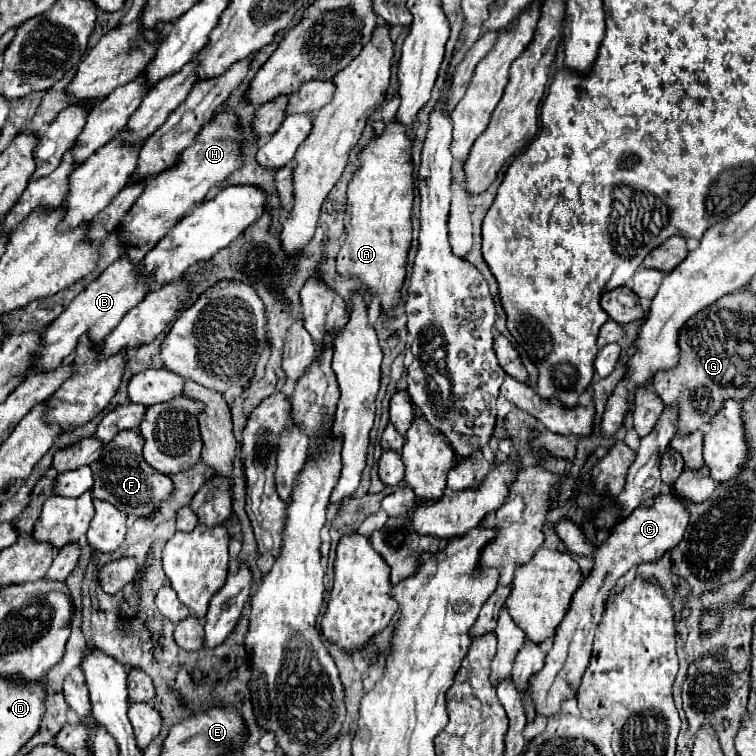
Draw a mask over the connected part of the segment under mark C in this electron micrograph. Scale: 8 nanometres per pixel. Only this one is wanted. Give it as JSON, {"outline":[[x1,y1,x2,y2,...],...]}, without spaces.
{"outline":[[659,494,649,508,635,508,635,512,617,524,617,528,611,530,611,536,597,548,597,558,593,558,595,566,589,572,589,576,583,580,579,590,573,594,571,606,563,618,563,622,557,628,557,634,553,638,553,646,545,658,545,666,533,680,529,680,529,694,535,704,535,716,553,716,559,712,561,702,569,696,573,696,581,684,581,676,589,664,589,652,593,644,595,630,599,626,599,620,605,610,605,602,609,596,609,590,617,584,617,580,629,572,629,568,641,564,641,562,655,562,659,560,665,550,671,550,677,546,683,538,683,532,689,524,689,514,685,512,685,504,681,498,673,494]]}

